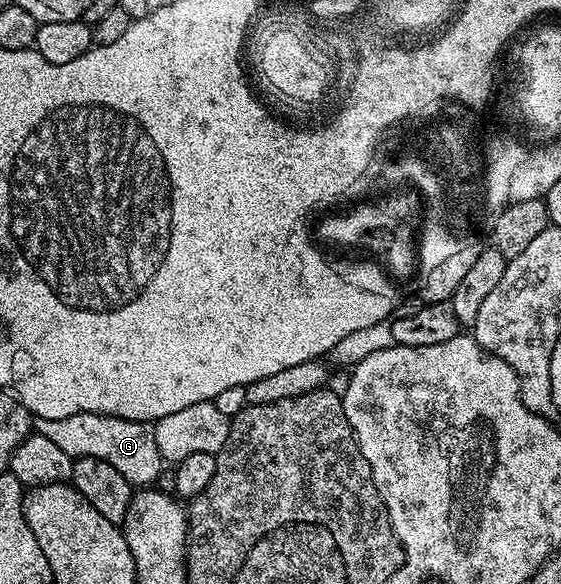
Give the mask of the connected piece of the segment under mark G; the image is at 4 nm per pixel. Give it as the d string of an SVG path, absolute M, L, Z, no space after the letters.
M84 412L76 416L64 416L64 420L39 418L36 430L72 459L92 456L96 460L104 460L104 464L112 464L112 468L116 468L116 472L120 472L120 476L124 476L124 480L128 480L135 488L146 488L157 483L164 469L160 448L156 448L154 428L149 422L133 422L127 418Z

